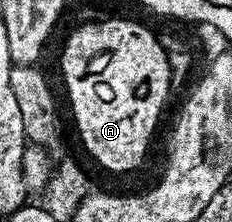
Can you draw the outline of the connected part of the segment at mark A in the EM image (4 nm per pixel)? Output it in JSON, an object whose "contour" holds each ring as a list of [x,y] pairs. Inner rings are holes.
{"contour":[[[90,21],[87,25],[82,25],[79,29],[74,29],[70,33],[70,38],[66,41],[66,46],[62,49],[62,73],[66,76],[66,93],[70,96],[70,109],[74,112],[74,121],[78,124],[78,137],[82,140],[82,145],[107,169],[110,173],[130,173],[146,157],[146,152],[150,149],[150,140],[154,137],[154,132],[158,129],[158,120],[162,117],[162,108],[166,105],[166,100],[172,97],[172,78],[168,59],[164,55],[164,47],[159,34],[153,33],[146,25],[141,25],[138,21]]]}

